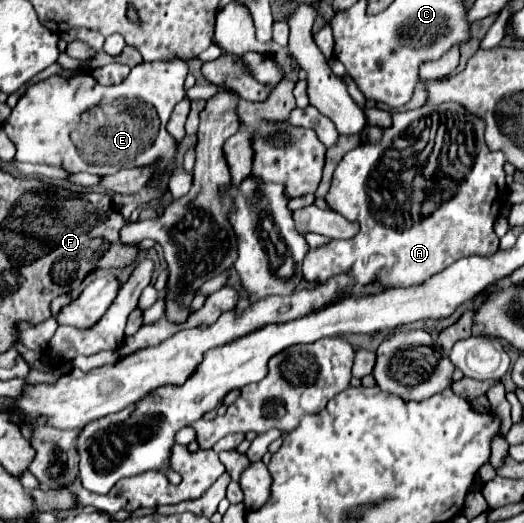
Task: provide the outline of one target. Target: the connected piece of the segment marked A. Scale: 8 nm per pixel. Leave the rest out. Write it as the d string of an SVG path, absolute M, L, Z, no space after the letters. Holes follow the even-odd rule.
M445 102L445 104L439 104L439 106L429 106L429 104L425 104L425 106L417 108L417 110L395 112L395 114L393 114L393 124L391 124L391 128L385 130L381 142L361 144L359 148L355 148L355 150L351 150L351 152L347 152L347 154L343 156L343 160L341 160L339 166L335 168L333 182L331 182L331 190L329 190L329 194L325 196L325 200L329 202L329 206L331 206L335 212L343 214L349 222L357 222L357 224L361 226L361 230L359 230L357 236L353 236L353 238L349 238L349 240L331 240L329 244L311 250L311 254L309 254L309 256L305 258L305 262L303 262L303 278L305 278L307 282L311 282L311 284L321 282L321 280L329 280L329 276L337 276L337 272L349 272L349 268L353 268L353 264L355 264L357 260L367 260L367 258L373 256L373 254L383 256L386 260L386 265L380 269L376 282L365 286L360 284L349 286L344 292L336 295L329 306L333 306L335 303L341 302L349 297L361 298L381 293L390 288L411 288L413 284L421 284L421 280L429 280L429 276L435 276L437 272L445 270L449 264L457 262L461 256L489 256L489 252L497 252L497 248L499 248L499 238L497 238L497 234L493 232L493 224L495 224L495 220L497 220L497 216L499 216L503 204L507 202L507 184L505 184L505 170L503 170L503 166L505 166L505 156L503 156L503 152L493 152L493 150L489 150L489 146L485 144L483 132L485 132L485 122L479 120L477 116L473 116L471 112L467 112L465 108L461 108L461 104L455 104L455 102ZM433 146L437 146L439 172L443 172L443 174L437 174L437 178L441 180L441 184L435 186L433 196L427 196L427 186L425 186L425 190L405 190L405 174L403 174L403 168L405 168L403 164L405 164L405 160L403 160L399 154L409 154L409 152L411 152L411 154L413 154L413 152L433 152Z

